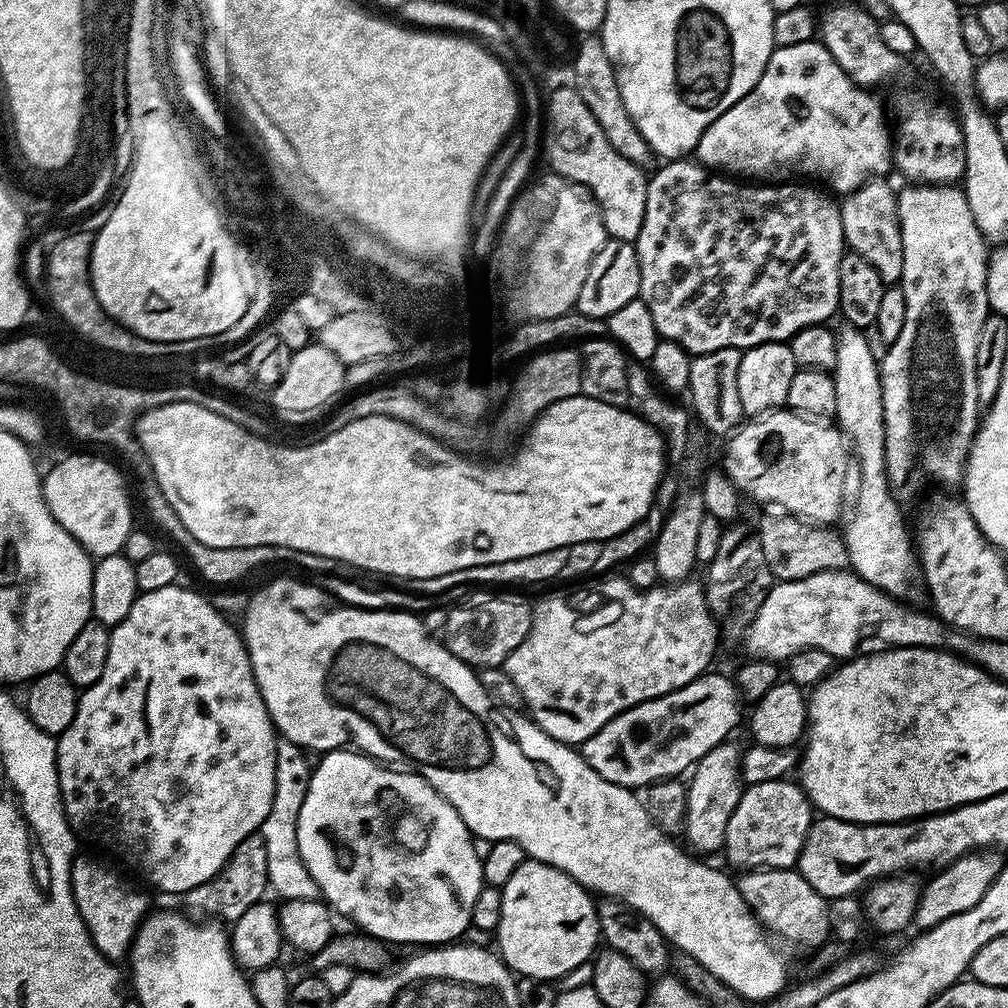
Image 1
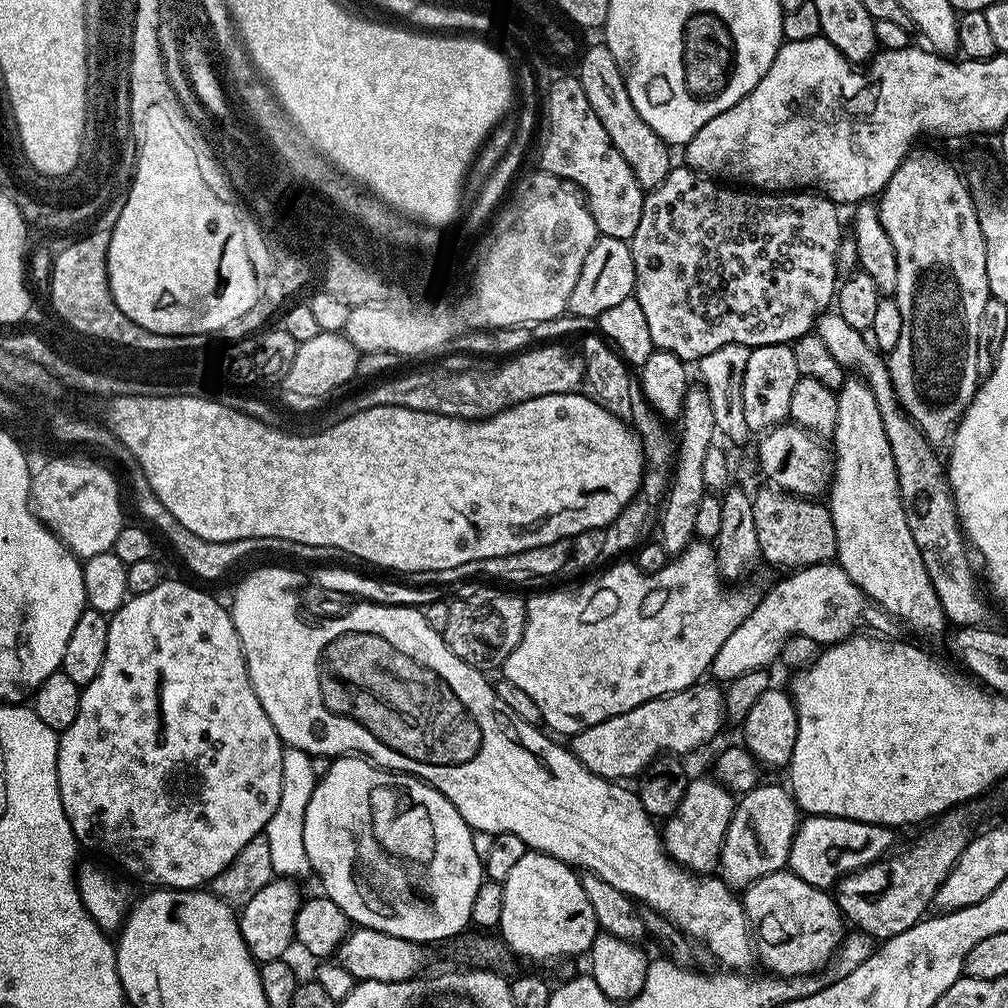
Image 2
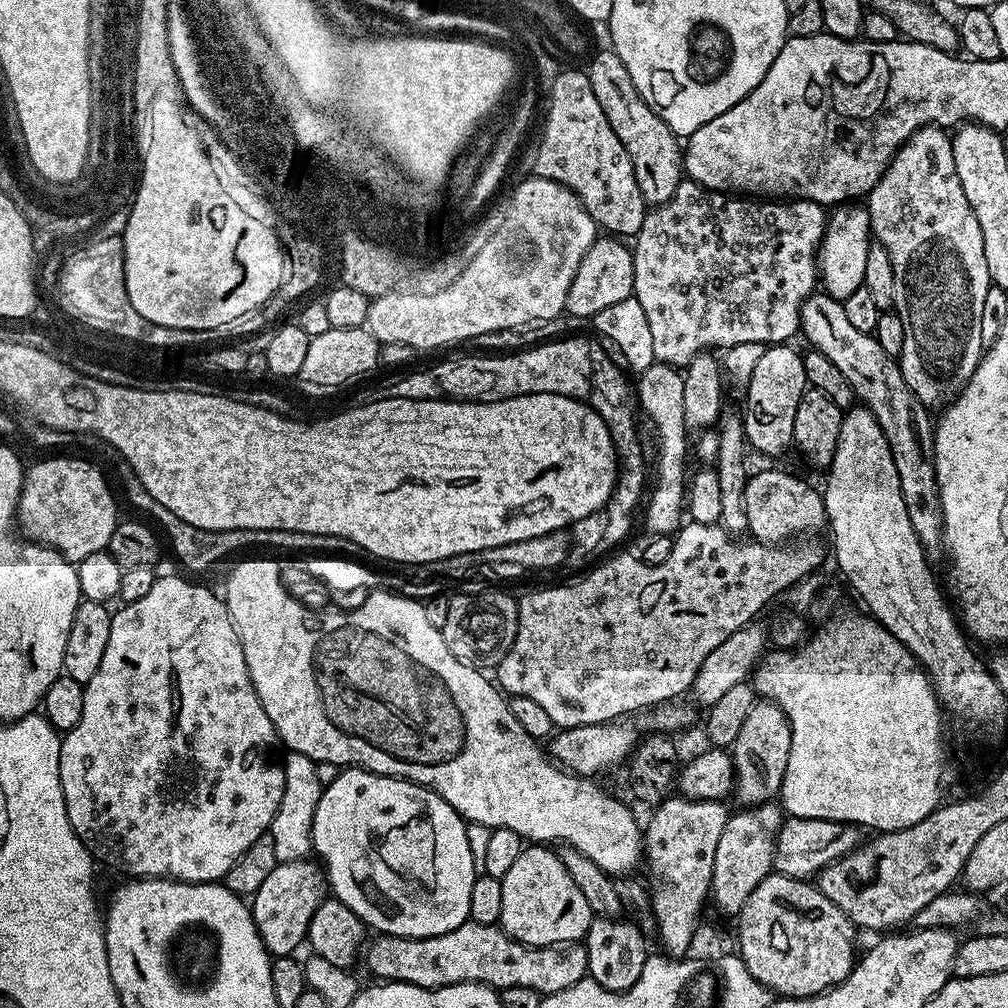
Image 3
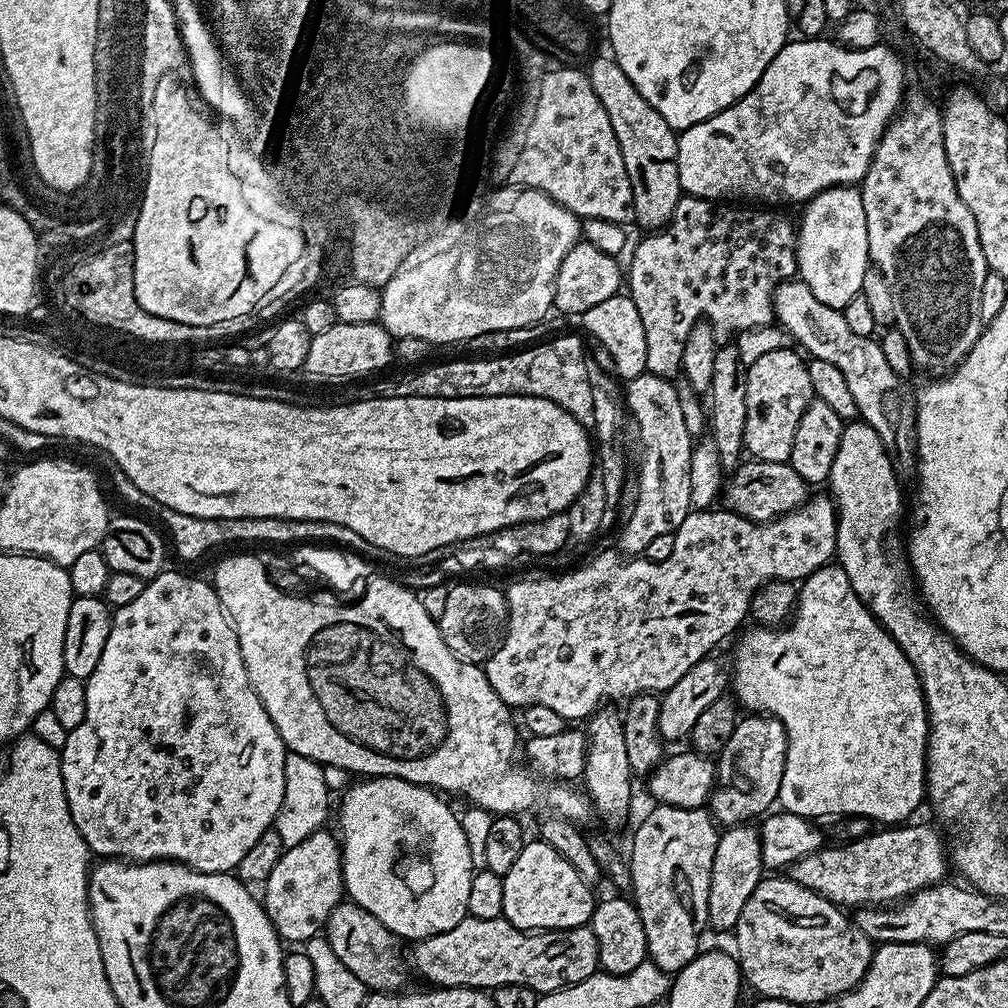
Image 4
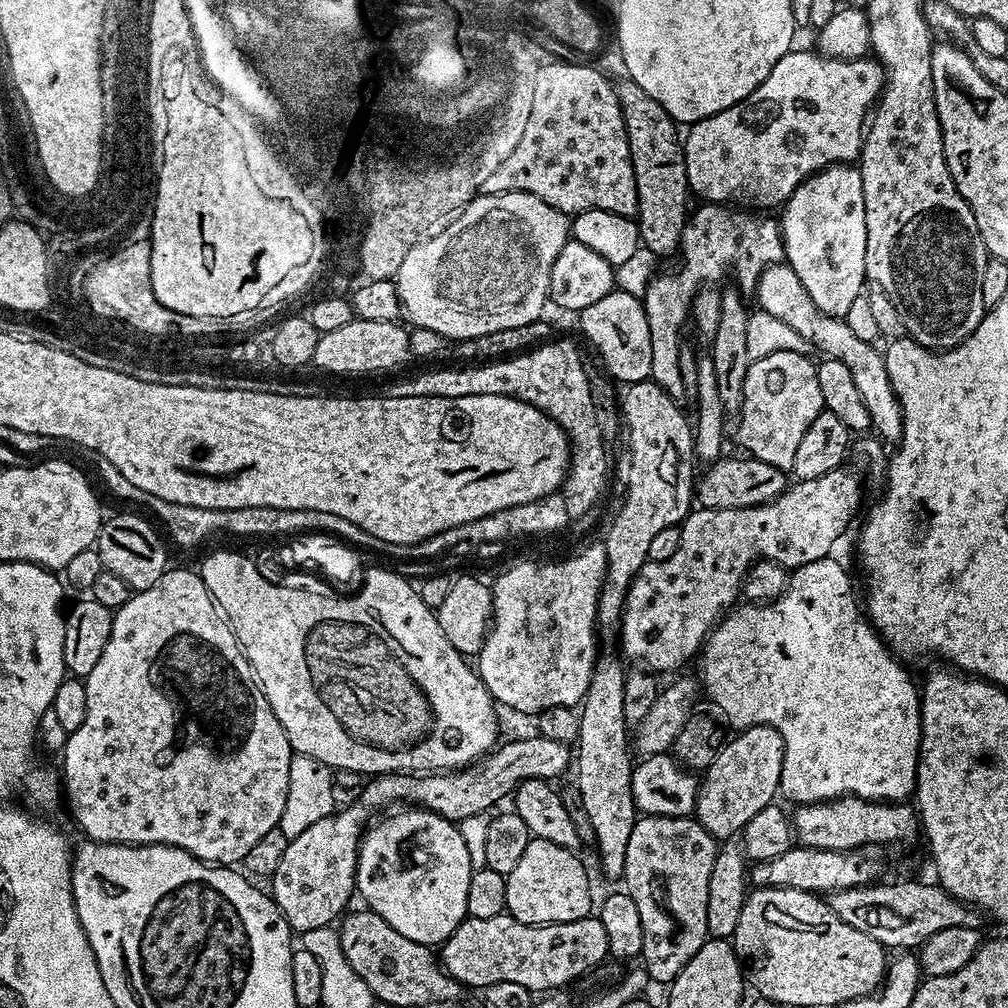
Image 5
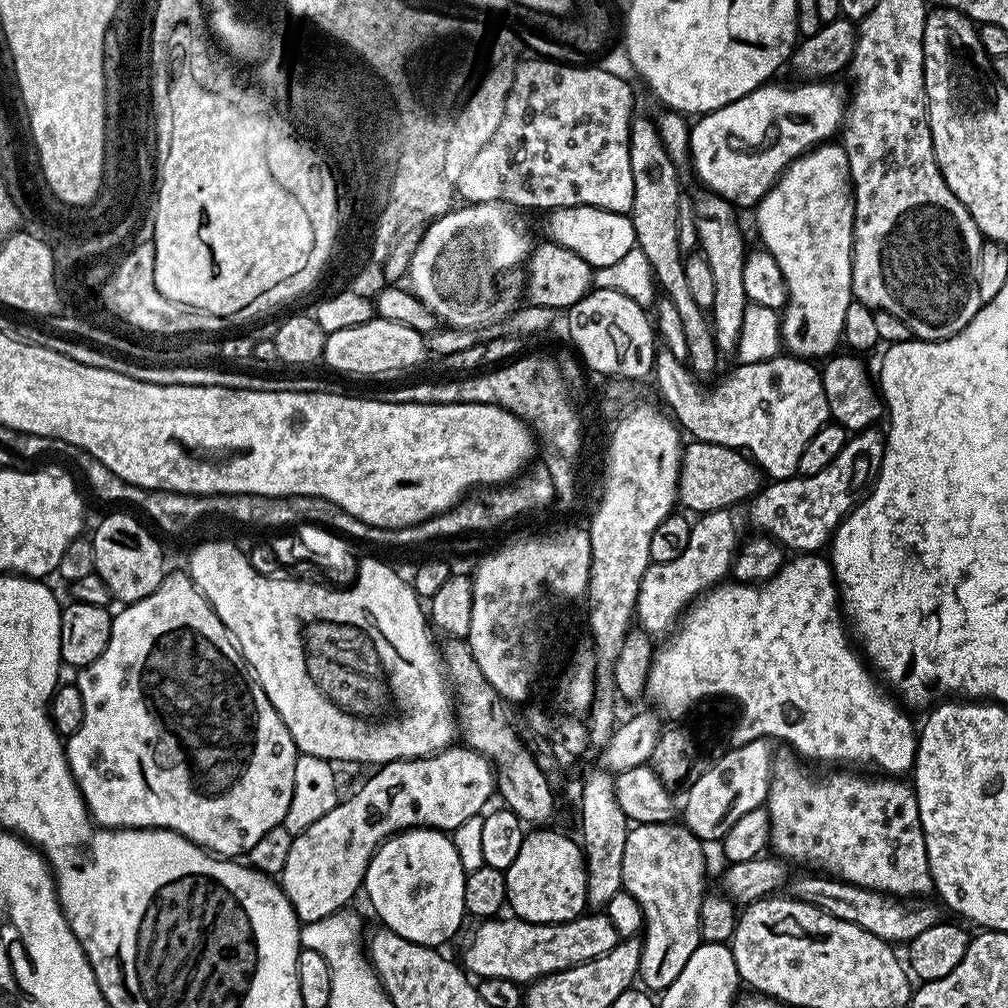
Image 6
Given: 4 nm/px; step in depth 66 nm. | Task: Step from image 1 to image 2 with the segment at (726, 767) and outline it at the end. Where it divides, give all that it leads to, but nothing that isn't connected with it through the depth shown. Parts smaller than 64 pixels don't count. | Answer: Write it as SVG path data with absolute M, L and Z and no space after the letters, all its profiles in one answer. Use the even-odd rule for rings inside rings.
M714 778L708 780L689 779L685 796L675 813L667 817L662 824L664 850L682 868L693 874L708 874L719 865L720 847L730 818L736 809L733 793Z

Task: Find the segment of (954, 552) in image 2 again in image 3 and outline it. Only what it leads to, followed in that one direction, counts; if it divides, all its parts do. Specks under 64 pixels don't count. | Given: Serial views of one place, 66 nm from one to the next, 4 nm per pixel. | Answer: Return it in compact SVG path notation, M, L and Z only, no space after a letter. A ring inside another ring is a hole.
M809 296L800 308L799 331L802 336L804 332L815 351L826 354L826 358L842 370L842 378L850 382L853 397L868 408L878 426L882 426L882 434L886 434L886 442L890 442L890 454L894 454L894 466L898 469L898 482L902 485L906 514L910 514L910 526L914 526L914 534L918 534L924 549L939 549L944 538L944 511L936 481L934 420L928 417L931 416L929 409L919 403L906 386L899 363L884 353L875 335L856 329L846 319L843 303L833 296Z

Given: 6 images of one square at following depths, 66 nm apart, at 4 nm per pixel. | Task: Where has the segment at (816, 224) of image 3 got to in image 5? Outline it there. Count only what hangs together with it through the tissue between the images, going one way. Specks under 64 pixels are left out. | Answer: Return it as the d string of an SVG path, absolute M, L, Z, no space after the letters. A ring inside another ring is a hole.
M711 202L699 206L701 208L697 212L695 209L685 219L680 234L678 256L684 259L680 272L672 272L669 276L653 275L642 297L646 326L650 327L650 378L677 402L685 399L677 360L682 345L680 327L689 319L692 300L697 292L705 286L719 285L719 280L727 272L732 272L736 279L735 287L741 293L755 293L762 270L784 260L780 225L773 217L772 220L768 217L771 215ZM775 352L764 356L760 360L753 360L748 365L748 373L744 382L744 397L740 403L738 419L740 425L736 428L736 436L740 444L745 448L749 457L770 462L770 466L791 469L794 462L794 453L798 451L798 445L802 442L806 429L814 418L818 418L820 412L825 411L822 402L822 389L818 386L818 374L816 364L808 361L809 357L802 352Z

